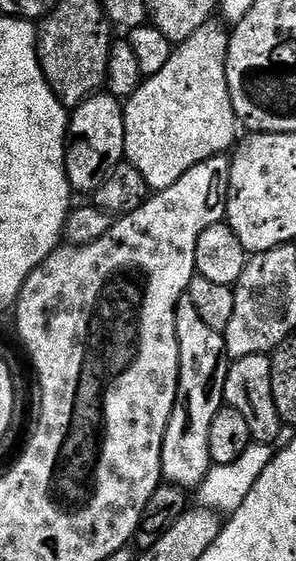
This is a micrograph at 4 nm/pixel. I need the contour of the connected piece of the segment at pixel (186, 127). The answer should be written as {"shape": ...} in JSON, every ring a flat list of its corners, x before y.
{"shape":[[216,21,203,23,185,43,173,50,162,73,147,76,138,93,123,104,124,159,134,169,138,169,138,173,142,173,146,185,153,192,159,193,174,185,194,165,212,159,215,155,231,152,237,142,238,120,230,101,226,77,229,38,229,32,224,32]]}

